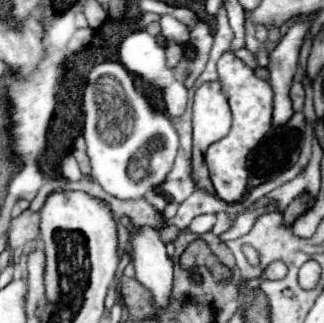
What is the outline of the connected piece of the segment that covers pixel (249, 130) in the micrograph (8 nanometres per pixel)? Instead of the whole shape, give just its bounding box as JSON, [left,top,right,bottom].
[204,52,272,202]

